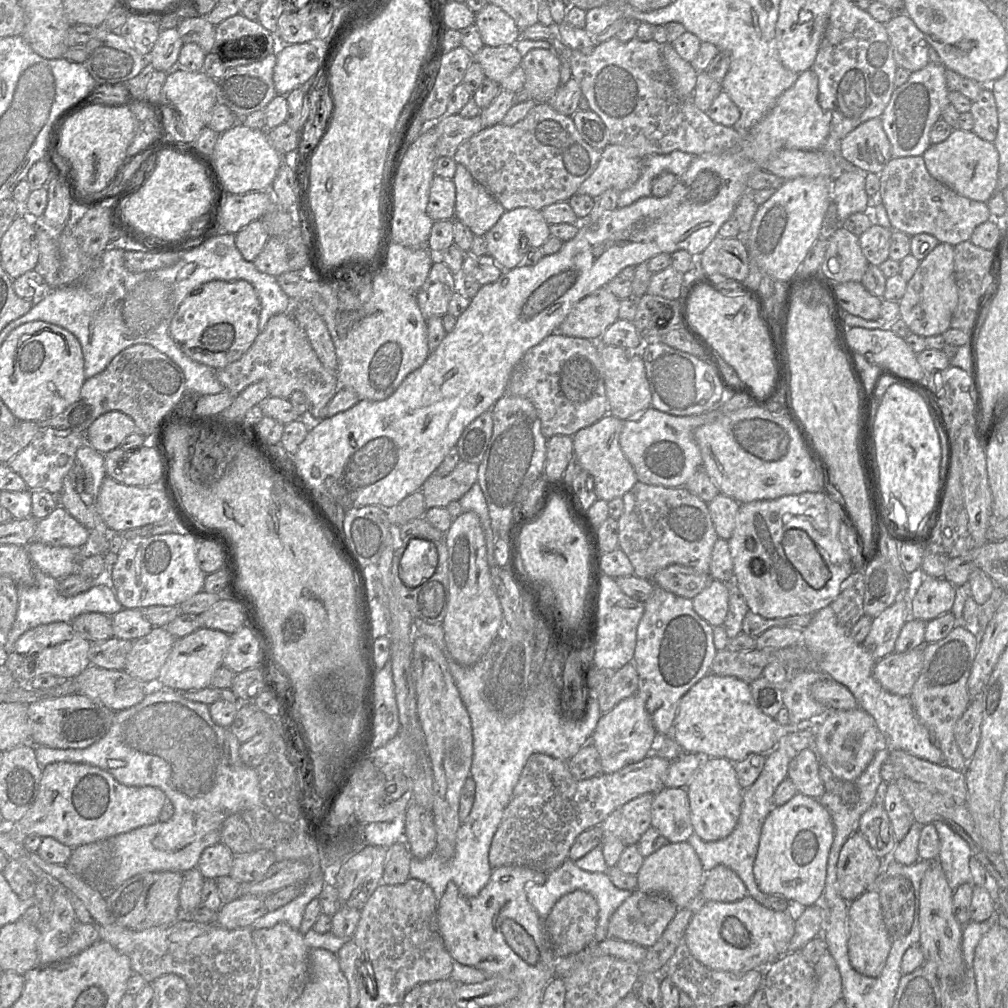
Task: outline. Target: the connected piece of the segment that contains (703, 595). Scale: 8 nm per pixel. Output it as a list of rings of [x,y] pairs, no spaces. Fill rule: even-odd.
[[[712,579],[705,589],[692,599],[695,612],[712,627],[723,626],[728,612],[727,586]]]

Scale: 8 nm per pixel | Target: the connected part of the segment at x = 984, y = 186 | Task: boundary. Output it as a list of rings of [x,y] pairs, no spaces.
[[[954,129],[945,141],[931,144],[923,158],[930,175],[957,194],[986,203],[994,195],[1000,170],[999,154],[994,143],[981,139],[973,131]]]

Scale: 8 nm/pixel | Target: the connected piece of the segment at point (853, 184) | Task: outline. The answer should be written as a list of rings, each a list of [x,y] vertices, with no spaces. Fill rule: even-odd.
[[[844,172],[839,178],[837,178],[834,182],[831,183],[832,201],[834,201],[837,206],[837,215],[839,217],[839,220],[842,222],[842,227],[843,222],[850,215],[857,212],[866,212],[867,209],[869,209],[870,207],[870,197],[868,196],[865,190],[865,180],[866,178],[857,172]]]

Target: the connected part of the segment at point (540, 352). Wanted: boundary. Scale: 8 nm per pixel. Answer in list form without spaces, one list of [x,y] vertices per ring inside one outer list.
[[[552,333],[531,347],[515,365],[505,395],[520,396],[532,402],[541,421],[541,432],[546,438],[554,435],[573,436],[609,413],[603,367],[598,341]]]

